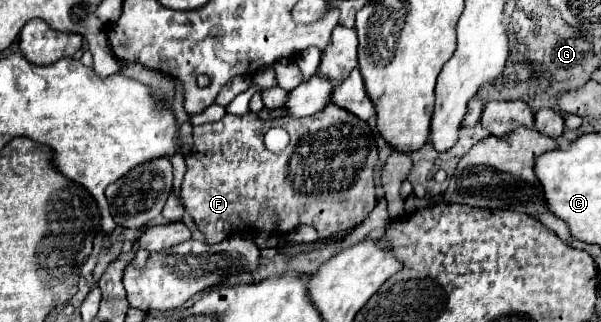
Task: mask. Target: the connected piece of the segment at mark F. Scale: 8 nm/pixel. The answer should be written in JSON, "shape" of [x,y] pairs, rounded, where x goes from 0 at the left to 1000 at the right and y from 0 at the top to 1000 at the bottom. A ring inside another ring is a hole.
{"shape":[[[556,320],[516,363],[476,357],[456,376],[439,376],[423,351],[403,363],[379,351],[359,382],[323,394],[323,457],[309,500],[300,612],[329,711],[339,724],[343,755],[363,755],[396,717],[416,724],[439,711],[449,724],[479,724],[496,699],[519,699],[529,736],[542,742],[566,717],[582,717],[626,643],[626,512],[629,450],[616,388]],[[459,388],[483,413],[483,450],[469,475],[449,475],[439,457],[439,413]]]}

